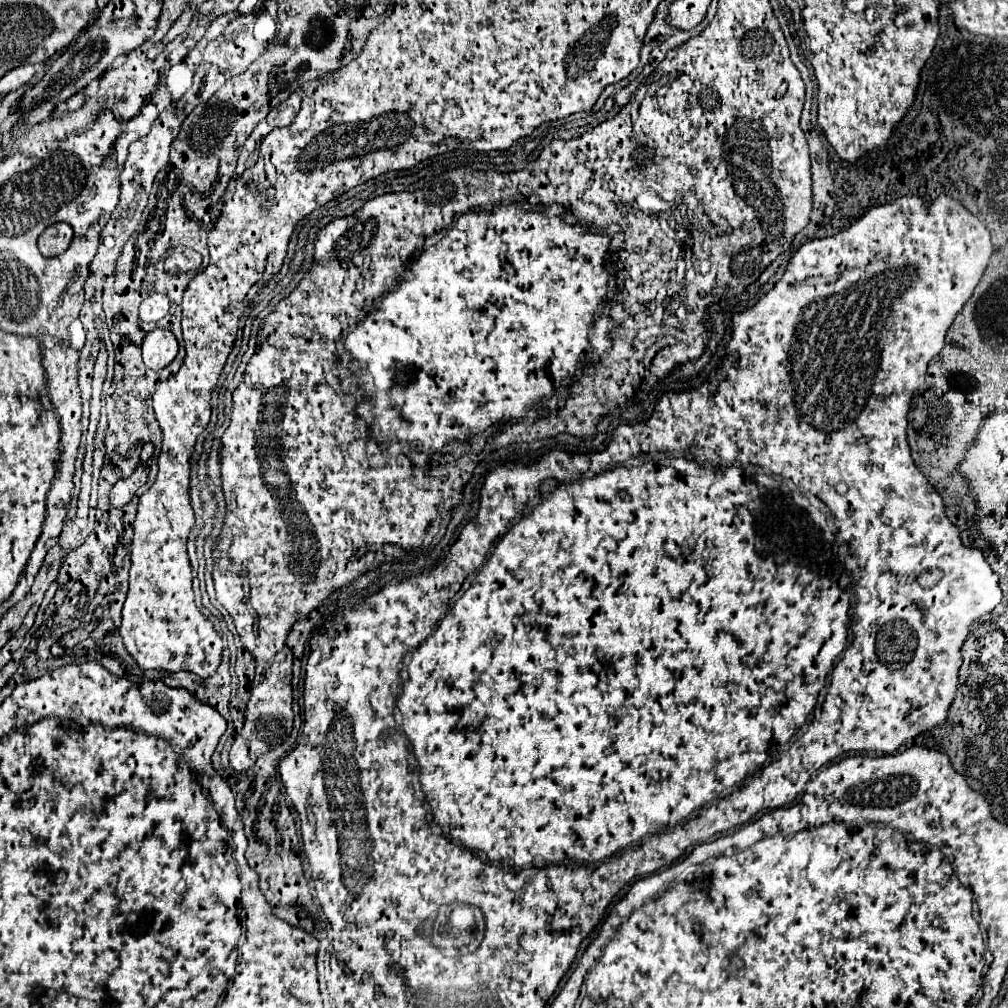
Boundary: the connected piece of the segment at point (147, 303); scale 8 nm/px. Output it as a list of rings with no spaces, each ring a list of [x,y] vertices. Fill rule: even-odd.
[[[148,295],[142,303],[140,303],[140,319],[142,321],[160,321],[166,313],[168,313],[168,305],[170,299],[166,295]]]

